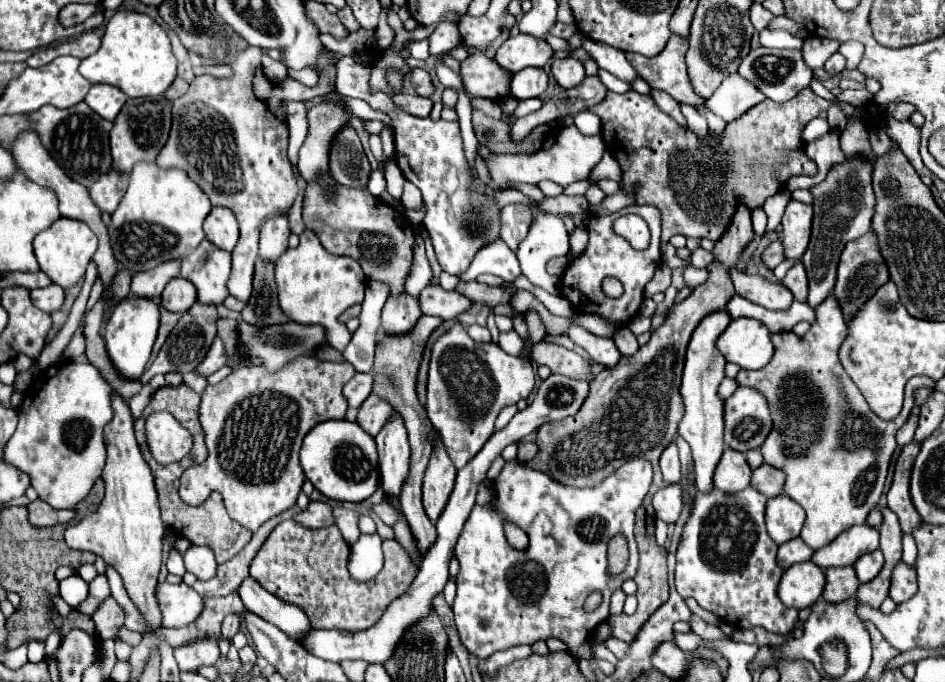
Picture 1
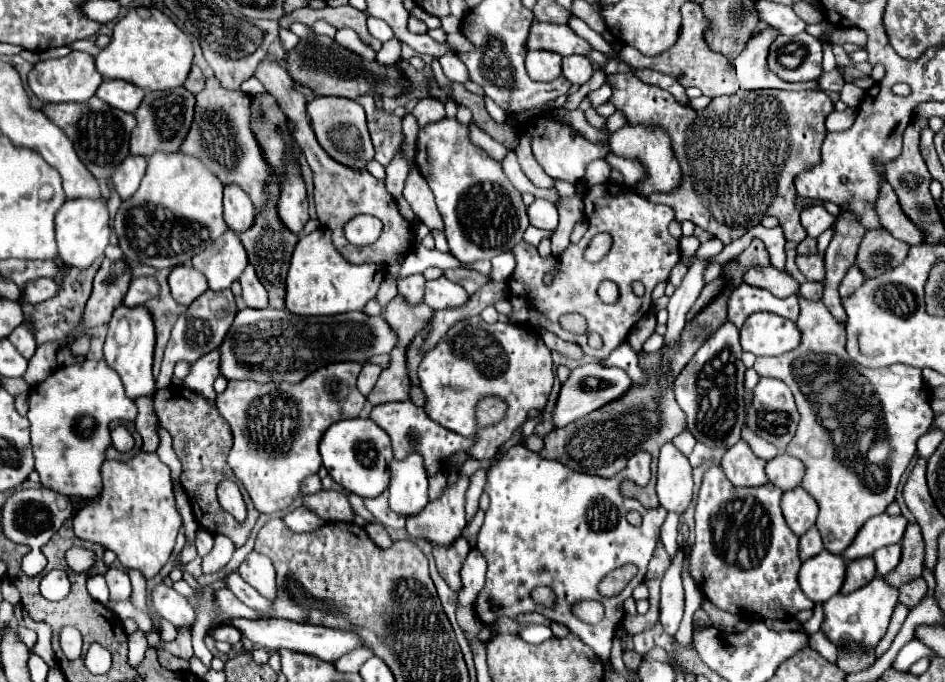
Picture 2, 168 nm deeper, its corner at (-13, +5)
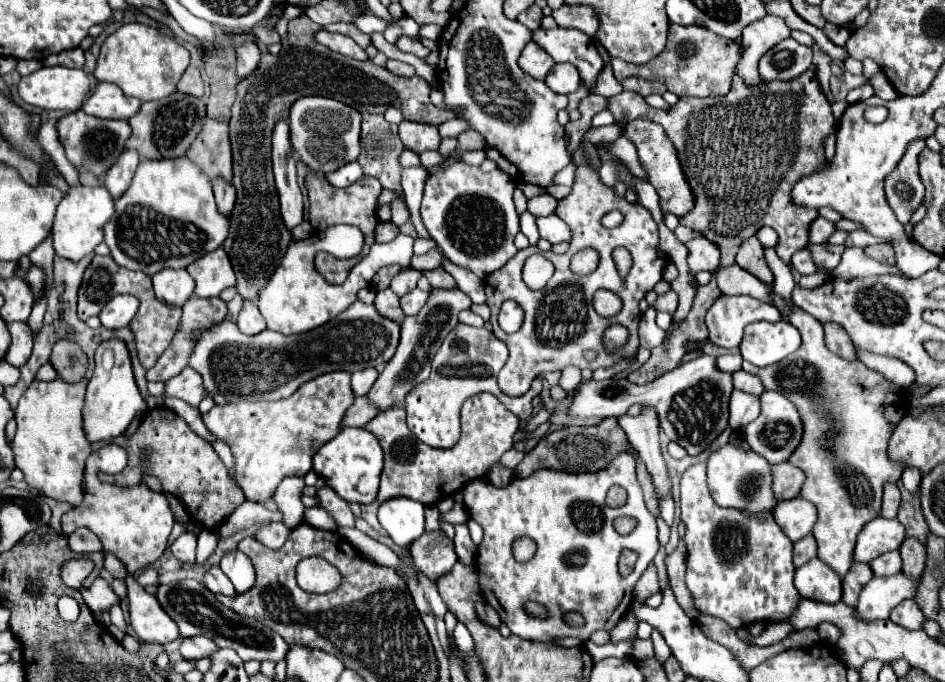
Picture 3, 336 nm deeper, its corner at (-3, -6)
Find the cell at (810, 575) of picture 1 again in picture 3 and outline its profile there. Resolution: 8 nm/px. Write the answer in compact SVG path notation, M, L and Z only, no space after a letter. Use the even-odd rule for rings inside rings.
M812 558L808 564L800 566L794 576L794 586L802 598L826 604L836 604L840 600L840 582L840 576L818 558Z

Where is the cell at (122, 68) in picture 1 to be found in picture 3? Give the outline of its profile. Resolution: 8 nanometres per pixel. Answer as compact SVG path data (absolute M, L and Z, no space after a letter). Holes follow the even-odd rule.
M122 24L114 34L110 34L100 50L94 78L98 82L112 82L126 92L126 96L146 100L160 100L176 90L178 80L188 68L190 54L184 46L162 34L160 30L146 24Z

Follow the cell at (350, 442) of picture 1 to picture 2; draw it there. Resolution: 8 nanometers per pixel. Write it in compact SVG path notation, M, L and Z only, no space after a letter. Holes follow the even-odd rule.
M356 417L330 425L320 441L320 455L330 477L350 493L356 493L360 497L378 497L384 489L388 489L388 465L392 461L390 437L372 419Z

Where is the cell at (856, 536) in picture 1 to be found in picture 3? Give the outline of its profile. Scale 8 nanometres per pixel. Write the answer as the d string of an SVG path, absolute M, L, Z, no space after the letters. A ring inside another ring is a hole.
M882 516L870 520L858 534L854 548L854 562L870 562L880 554L898 550L904 540L904 526L898 520L886 520Z

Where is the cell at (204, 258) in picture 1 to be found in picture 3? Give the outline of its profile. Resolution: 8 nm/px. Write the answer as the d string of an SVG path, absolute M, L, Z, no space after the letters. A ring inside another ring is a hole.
M222 248L202 256L194 264L190 264L186 270L194 278L194 282L196 282L194 294L200 298L220 296L222 290L236 284L232 264Z

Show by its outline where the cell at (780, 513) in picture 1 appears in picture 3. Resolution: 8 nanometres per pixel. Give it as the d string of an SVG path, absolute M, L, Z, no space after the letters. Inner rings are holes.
M792 498L792 500L784 500L778 502L774 506L774 518L776 524L782 528L782 532L792 540L798 542L800 538L804 538L806 534L812 532L812 526L818 520L816 508L802 498Z

